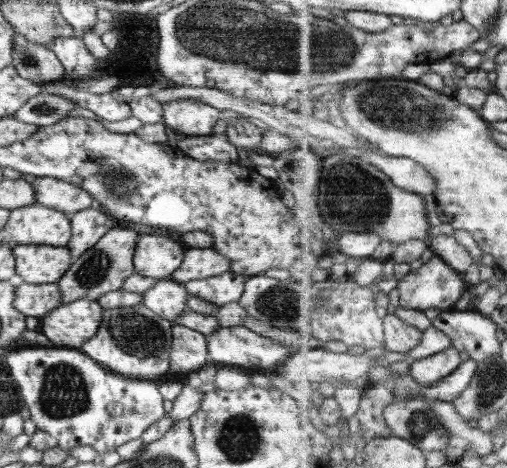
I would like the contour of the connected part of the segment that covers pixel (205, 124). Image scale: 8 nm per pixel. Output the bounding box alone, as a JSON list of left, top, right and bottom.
[163,99,222,136]

